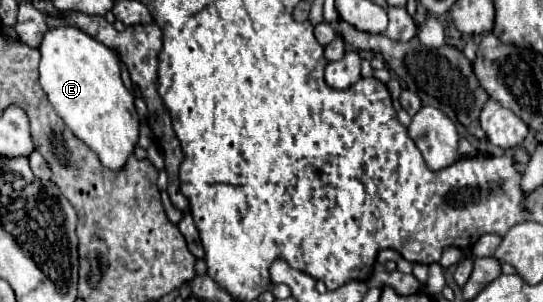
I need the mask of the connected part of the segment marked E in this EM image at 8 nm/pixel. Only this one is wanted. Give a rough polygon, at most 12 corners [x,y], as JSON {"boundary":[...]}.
{"boundary":[[75,27],[39,51],[49,103],[119,171],[139,115],[117,55]]}

